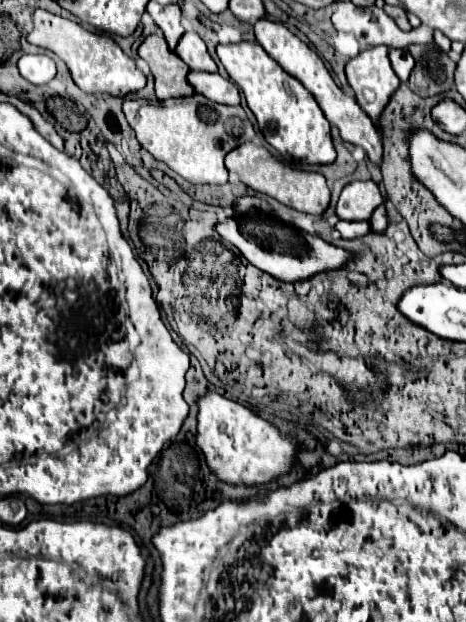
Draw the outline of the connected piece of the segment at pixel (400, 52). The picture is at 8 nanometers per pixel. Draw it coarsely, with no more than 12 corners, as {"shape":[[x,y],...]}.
{"shape":[[389,49],[395,75],[409,79],[413,59],[407,49]]}

